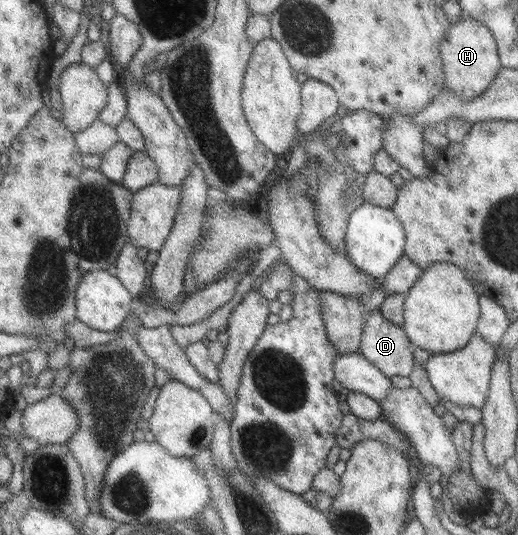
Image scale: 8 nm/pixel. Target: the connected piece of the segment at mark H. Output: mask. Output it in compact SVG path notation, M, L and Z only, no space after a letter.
M461 18L444 31L438 53L442 64L442 88L464 101L482 94L501 68L492 34L484 24L470 18Z

